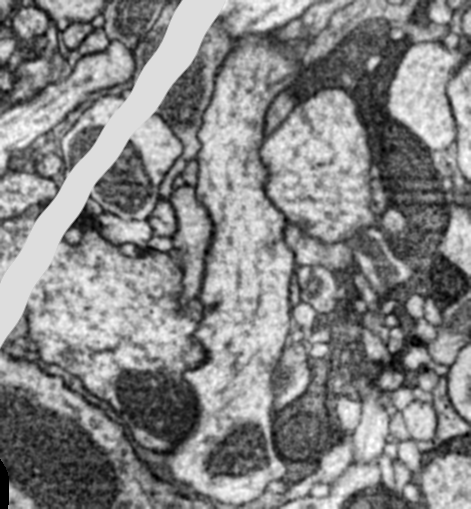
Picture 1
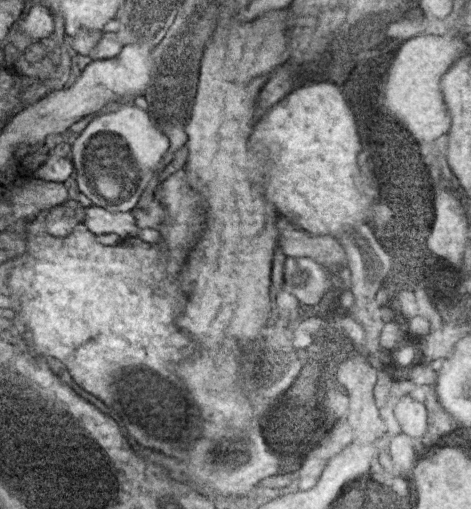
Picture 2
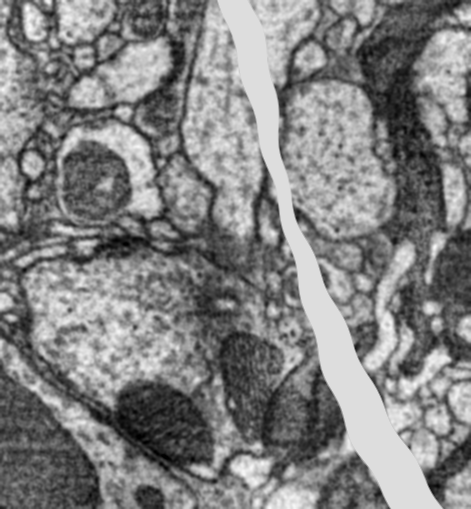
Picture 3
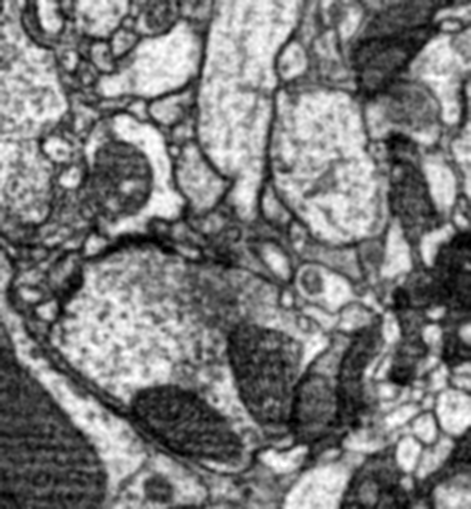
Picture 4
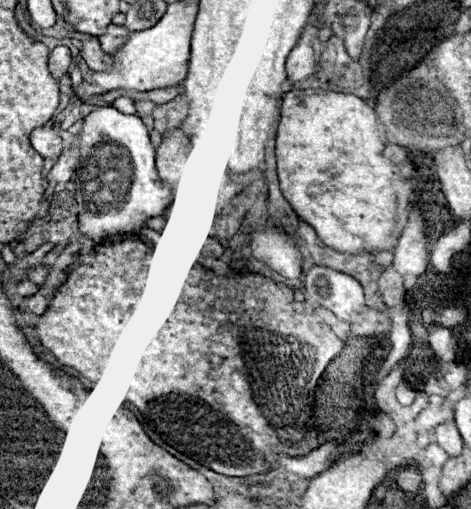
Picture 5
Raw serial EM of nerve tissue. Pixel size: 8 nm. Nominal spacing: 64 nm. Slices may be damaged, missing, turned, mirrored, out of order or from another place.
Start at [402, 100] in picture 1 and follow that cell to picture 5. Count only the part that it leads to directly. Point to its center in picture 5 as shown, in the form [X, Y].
[468, 62]

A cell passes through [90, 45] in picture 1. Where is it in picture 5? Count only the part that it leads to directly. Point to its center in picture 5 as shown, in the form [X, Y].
[116, 36]

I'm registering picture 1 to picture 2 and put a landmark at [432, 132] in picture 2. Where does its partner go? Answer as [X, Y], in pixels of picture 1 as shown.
[443, 138]

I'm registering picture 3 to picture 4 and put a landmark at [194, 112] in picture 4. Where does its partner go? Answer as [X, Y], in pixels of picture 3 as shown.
[183, 116]

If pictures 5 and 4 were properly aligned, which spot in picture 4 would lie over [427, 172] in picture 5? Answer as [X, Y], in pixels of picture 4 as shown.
[407, 164]

